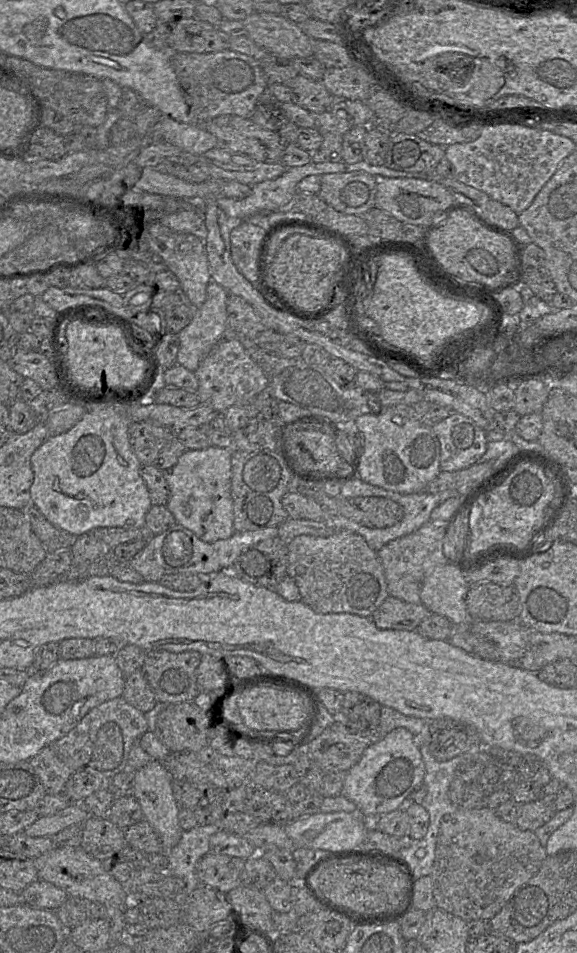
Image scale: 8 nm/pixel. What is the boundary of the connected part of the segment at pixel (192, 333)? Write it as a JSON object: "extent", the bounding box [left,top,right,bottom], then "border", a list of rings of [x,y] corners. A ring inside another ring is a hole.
{"extent":[177,281,229,371],"border":[[[210,281],[206,290],[206,300],[198,308],[194,308],[194,315],[190,323],[178,333],[179,350],[177,364],[190,371],[195,371],[211,349],[223,339],[227,328],[227,301],[229,294],[214,281]]]}

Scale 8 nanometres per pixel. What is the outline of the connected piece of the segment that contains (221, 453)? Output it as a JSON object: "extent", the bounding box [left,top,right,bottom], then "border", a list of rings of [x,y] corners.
{"extent":[164,445,235,542],"border":[[[213,445],[198,450],[187,449],[173,467],[164,471],[169,486],[169,499],[166,503],[168,510],[174,515],[177,524],[190,530],[204,542],[228,539],[235,533],[231,496],[231,457],[231,449]]]}

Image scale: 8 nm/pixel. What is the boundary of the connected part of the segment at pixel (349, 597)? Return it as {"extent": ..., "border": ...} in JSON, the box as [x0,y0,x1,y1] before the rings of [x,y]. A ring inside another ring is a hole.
{"extent":[287,531,389,618],"border":[[[351,531],[328,537],[300,535],[287,542],[287,574],[296,582],[301,601],[320,614],[348,613],[371,618],[389,596],[384,568],[376,551]]]}

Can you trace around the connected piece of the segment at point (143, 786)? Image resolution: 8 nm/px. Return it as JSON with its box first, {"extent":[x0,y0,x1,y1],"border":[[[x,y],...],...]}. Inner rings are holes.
{"extent":[132,759,183,851],"border":[[[154,759],[147,765],[132,772],[132,774],[132,795],[141,806],[144,820],[146,820],[157,833],[163,845],[163,851],[169,851],[178,844],[183,833],[179,823],[179,811],[181,807],[173,794],[172,784],[174,780],[161,761]]]}

